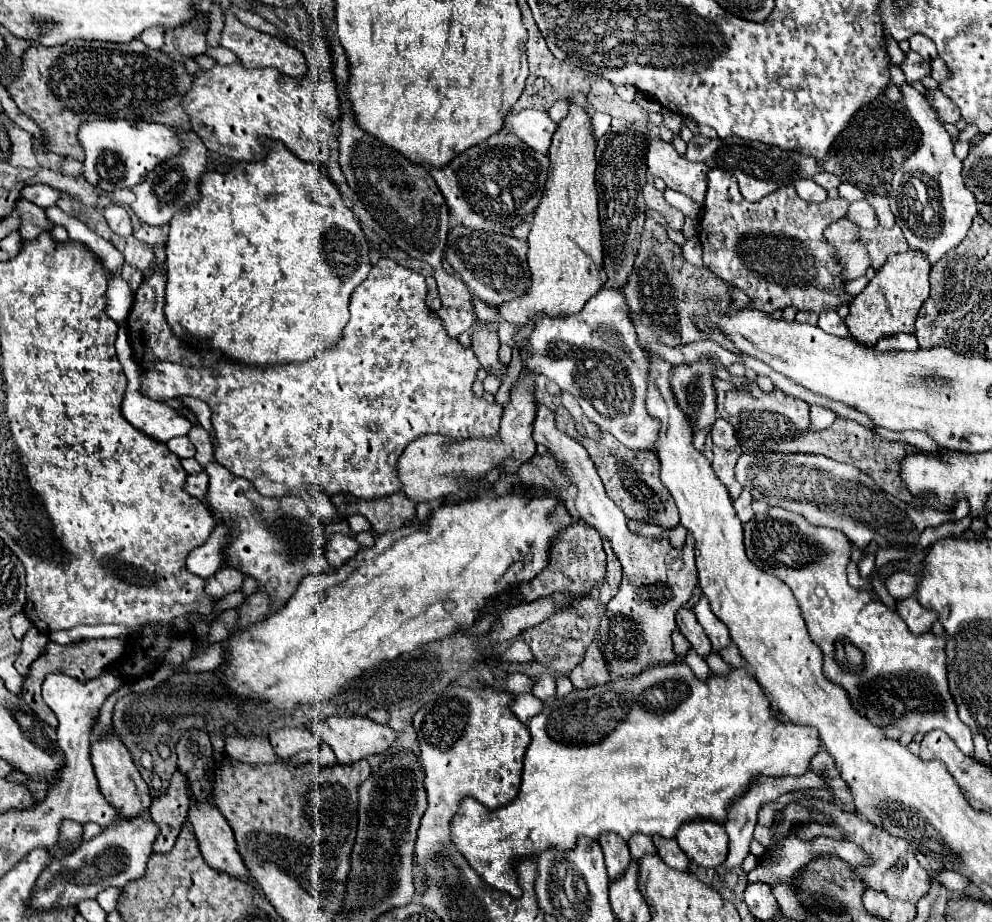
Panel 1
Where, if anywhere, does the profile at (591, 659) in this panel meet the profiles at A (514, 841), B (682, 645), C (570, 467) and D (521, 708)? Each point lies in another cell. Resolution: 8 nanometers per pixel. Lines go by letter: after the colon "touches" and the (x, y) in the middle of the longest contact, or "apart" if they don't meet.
A: touches (592, 686)
B: apart
C: touches (604, 658)
D: apart

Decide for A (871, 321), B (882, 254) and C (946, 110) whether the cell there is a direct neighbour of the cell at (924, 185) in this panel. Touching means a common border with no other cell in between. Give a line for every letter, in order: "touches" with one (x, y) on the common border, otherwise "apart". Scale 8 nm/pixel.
A: touches (923, 254)
B: touches (903, 234)
C: touches (935, 111)

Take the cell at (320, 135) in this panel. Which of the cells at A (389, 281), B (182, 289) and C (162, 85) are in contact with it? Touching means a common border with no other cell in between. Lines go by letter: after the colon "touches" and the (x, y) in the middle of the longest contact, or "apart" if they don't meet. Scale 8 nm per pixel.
A: apart
B: touches (265, 152)
C: touches (182, 106)

